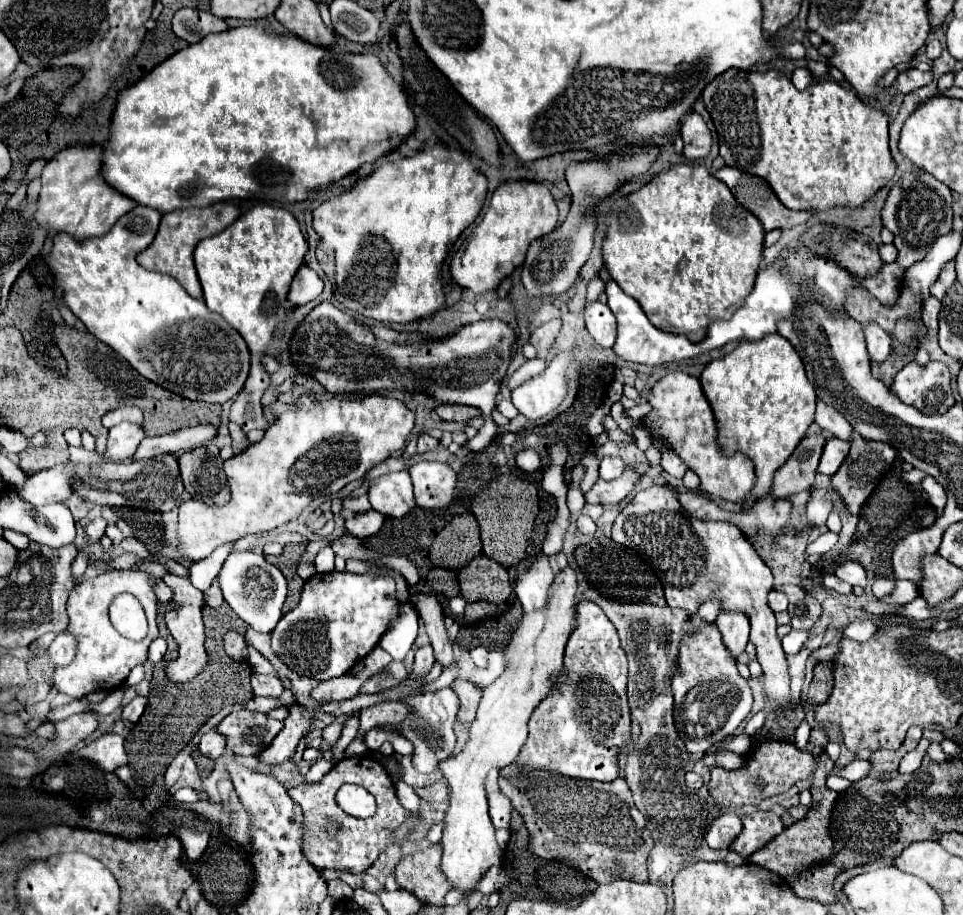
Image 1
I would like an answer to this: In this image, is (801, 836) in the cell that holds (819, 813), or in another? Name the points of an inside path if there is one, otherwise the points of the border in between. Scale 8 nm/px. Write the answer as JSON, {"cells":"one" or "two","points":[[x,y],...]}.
{"cells":"one","points":[[808,825]]}

